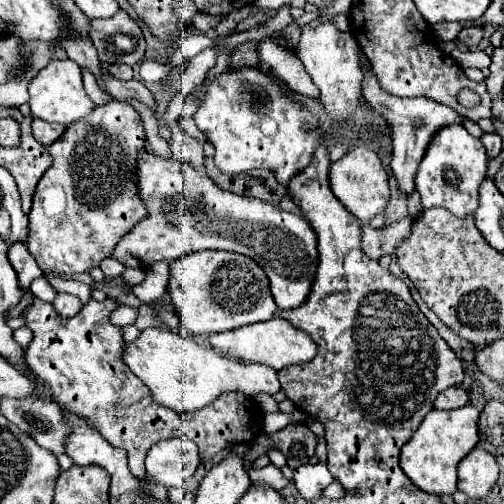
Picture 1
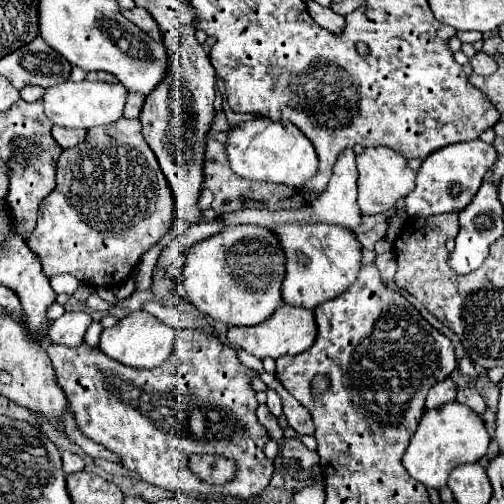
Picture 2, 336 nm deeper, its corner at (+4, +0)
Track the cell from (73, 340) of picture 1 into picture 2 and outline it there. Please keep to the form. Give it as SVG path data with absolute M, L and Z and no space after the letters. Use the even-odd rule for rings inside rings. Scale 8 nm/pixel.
M183 329L179 333L173 357L161 367L149 371L131 369L119 361L113 361L105 353L101 353L99 347L87 347L87 343L69 349L51 341L47 345L47 355L57 373L57 385L67 395L69 409L77 421L79 431L95 443L101 443L109 451L117 453L123 459L123 465L131 471L137 471L147 483L169 489L173 493L213 493L233 495L239 499L255 497L269 485L273 475L273 461L267 459L263 453L269 435L255 417L255 409L259 403L255 399L255 391L249 385L249 379L257 373L247 369L237 359L237 351L231 345L223 345L217 335L209 337L203 329ZM193 453L221 455L235 461L235 477L225 485L211 485L201 481L189 469L189 457Z

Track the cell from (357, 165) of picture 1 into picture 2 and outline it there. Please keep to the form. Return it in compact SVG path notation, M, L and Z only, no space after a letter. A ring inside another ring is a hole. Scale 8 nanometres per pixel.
M369 147L361 155L357 155L359 169L359 209L365 215L385 213L395 207L397 199L405 197L415 187L415 171L409 169L407 161L389 147Z

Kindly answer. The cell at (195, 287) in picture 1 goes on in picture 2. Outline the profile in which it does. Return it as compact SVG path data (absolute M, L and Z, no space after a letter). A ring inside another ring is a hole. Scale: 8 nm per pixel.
M239 225L195 243L185 259L181 285L189 303L223 325L257 325L283 303L281 283L285 255L275 235L265 227Z

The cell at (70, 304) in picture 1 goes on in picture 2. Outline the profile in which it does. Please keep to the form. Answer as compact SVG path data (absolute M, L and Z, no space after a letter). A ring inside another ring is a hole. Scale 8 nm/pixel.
M65 311L57 321L49 325L49 339L59 345L77 347L83 343L83 335L91 321L91 315L85 311Z

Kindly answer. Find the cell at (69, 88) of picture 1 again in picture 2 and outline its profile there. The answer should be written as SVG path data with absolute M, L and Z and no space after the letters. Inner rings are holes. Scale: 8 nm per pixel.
M67 79L65 83L53 85L45 89L43 105L45 115L61 127L69 129L91 129L95 125L107 125L123 117L123 105L125 105L127 89L121 83L99 83L99 81L81 81L75 83Z

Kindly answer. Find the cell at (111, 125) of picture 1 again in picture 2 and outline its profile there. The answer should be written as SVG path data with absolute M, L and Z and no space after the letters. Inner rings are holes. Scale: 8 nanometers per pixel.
M119 119L117 123L105 127L93 127L87 137L77 147L65 149L57 161L57 185L41 201L37 227L27 239L27 245L41 257L43 273L47 277L57 273L69 273L89 287L105 287L123 283L133 267L139 263L141 255L155 245L163 233L169 231L173 221L173 193L169 191L169 181L165 179L159 163L141 135L139 119ZM91 215L91 217L89 217ZM105 243L105 247L101 245ZM109 245L109 261L105 263L105 249ZM105 263L105 275L101 267ZM107 277L107 281L105 281ZM105 281L105 283L103 283Z

